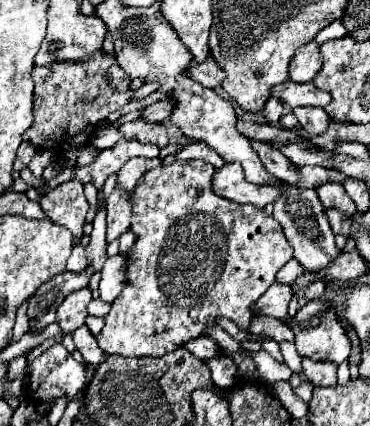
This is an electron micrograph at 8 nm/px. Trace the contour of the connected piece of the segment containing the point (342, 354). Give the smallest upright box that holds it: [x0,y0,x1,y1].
[290,301,350,365]

